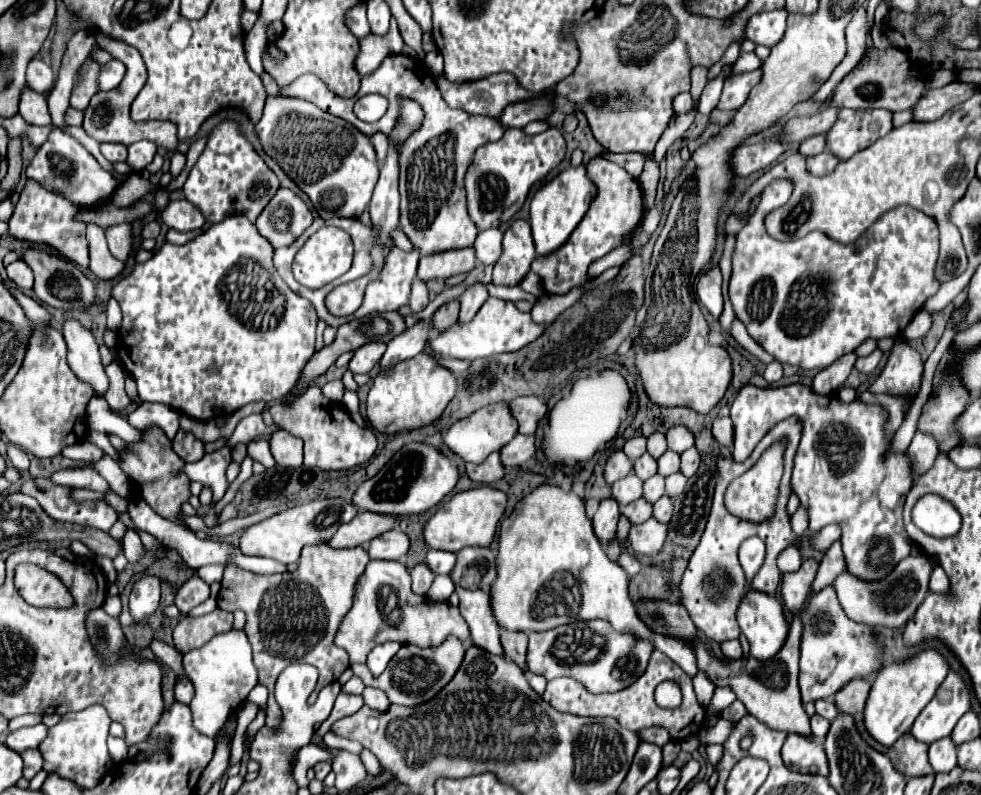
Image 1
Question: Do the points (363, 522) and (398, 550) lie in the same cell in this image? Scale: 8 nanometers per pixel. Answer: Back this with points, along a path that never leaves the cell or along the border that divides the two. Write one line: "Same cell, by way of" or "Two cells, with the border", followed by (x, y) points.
Two cells, with the border (366, 547), (373, 538), (396, 527)

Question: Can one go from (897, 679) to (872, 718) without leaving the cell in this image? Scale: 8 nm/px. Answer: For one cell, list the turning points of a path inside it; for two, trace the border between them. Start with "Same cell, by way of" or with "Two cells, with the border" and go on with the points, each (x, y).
Same cell, by way of (872, 708)

